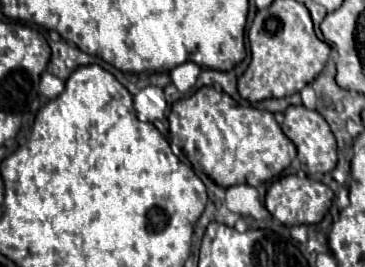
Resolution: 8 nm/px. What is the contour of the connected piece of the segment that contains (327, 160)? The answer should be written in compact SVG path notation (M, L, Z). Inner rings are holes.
M289 106L285 110L285 120L281 124L285 136L295 144L297 148L297 158L307 174L325 174L331 172L337 164L337 144L335 136L325 122L325 118L317 110L309 110L305 106Z

